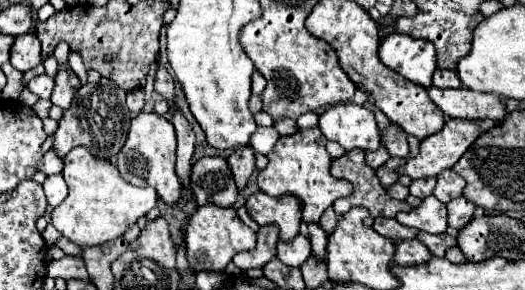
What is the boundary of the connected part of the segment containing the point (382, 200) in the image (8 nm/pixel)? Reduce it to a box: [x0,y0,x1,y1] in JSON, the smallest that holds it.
[330,149,412,225]

